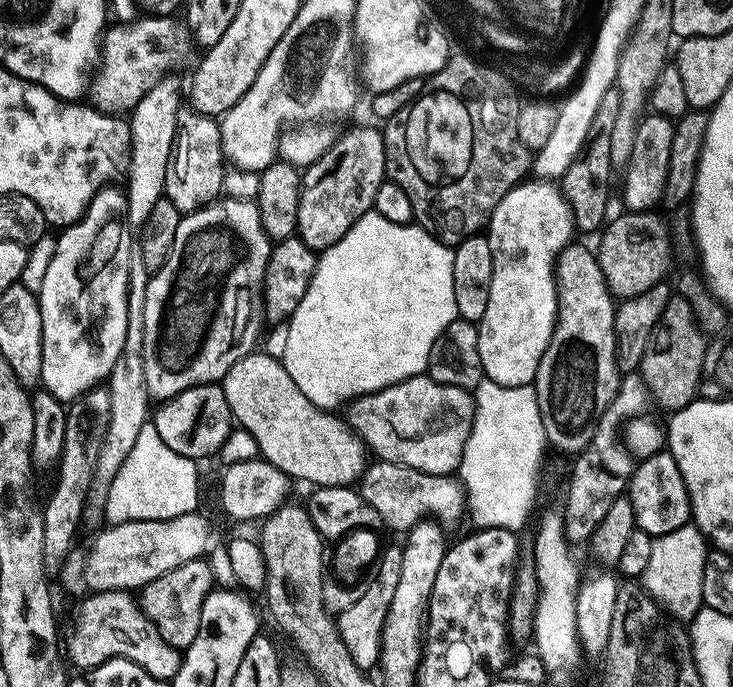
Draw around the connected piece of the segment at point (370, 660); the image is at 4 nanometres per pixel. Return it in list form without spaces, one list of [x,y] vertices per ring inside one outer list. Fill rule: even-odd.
[[[385,547],[379,553],[376,574],[366,586],[365,590],[356,600],[351,601],[346,608],[342,609],[335,617],[336,628],[340,632],[342,642],[346,644],[346,650],[350,652],[350,658],[358,667],[365,670],[372,670],[380,662],[380,638],[386,614],[390,610],[390,602],[394,599],[394,589],[398,587],[398,578],[402,575],[402,547]]]

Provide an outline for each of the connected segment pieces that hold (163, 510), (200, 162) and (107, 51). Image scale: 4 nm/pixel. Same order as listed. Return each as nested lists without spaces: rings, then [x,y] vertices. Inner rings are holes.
[[[155,423],[144,424],[138,433],[138,442],[134,442],[134,450],[126,454],[126,462],[122,462],[122,470],[118,470],[110,486],[104,511],[105,521],[121,524],[131,520],[165,520],[197,511],[200,476],[196,468],[197,461],[174,454],[174,450],[162,442]]]
[[[195,110],[181,111],[180,126],[176,130],[176,142],[172,149],[172,163],[168,165],[164,183],[164,196],[174,202],[181,214],[196,212],[221,199],[225,171],[219,123],[213,117],[203,116]]]
[[[167,16],[135,18],[128,23],[116,22],[103,33],[96,77],[91,77],[91,107],[105,114],[128,114],[158,81],[169,71],[176,56],[175,19]]]

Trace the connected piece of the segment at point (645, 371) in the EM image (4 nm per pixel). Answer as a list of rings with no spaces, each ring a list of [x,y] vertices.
[[[672,295],[670,302],[666,302],[666,310],[662,310],[662,318],[658,318],[650,334],[646,354],[642,354],[638,369],[638,375],[644,381],[649,397],[653,401],[657,400],[665,408],[665,413],[677,412],[697,399],[705,347],[706,337],[695,324],[689,303],[680,295]]]

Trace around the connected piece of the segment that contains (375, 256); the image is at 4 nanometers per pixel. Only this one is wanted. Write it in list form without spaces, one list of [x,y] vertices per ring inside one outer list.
[[[375,210],[368,211],[364,216],[358,218],[353,225],[346,230],[346,234],[338,242],[334,242],[328,249],[319,253],[316,269],[312,275],[310,286],[298,302],[298,310],[287,321],[286,327],[289,334],[286,336],[286,348],[283,356],[283,364],[294,383],[306,394],[306,398],[314,406],[327,410],[339,409],[338,406],[347,405],[360,396],[368,396],[372,392],[381,392],[384,388],[394,386],[406,378],[425,375],[430,362],[430,350],[434,350],[434,342],[438,342],[438,334],[450,326],[450,322],[458,319],[456,314],[456,303],[454,302],[454,251],[451,247],[443,244],[436,236],[421,228],[418,223],[399,224],[389,222],[387,218],[382,218]]]

